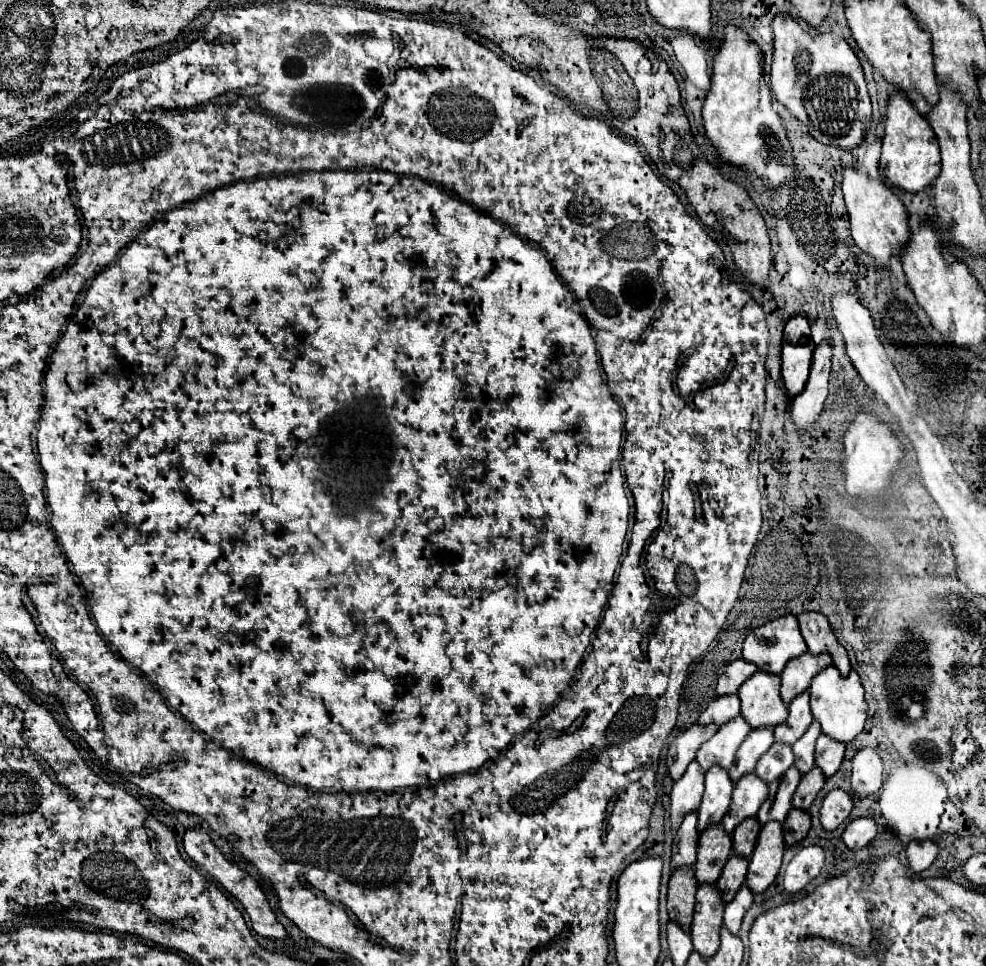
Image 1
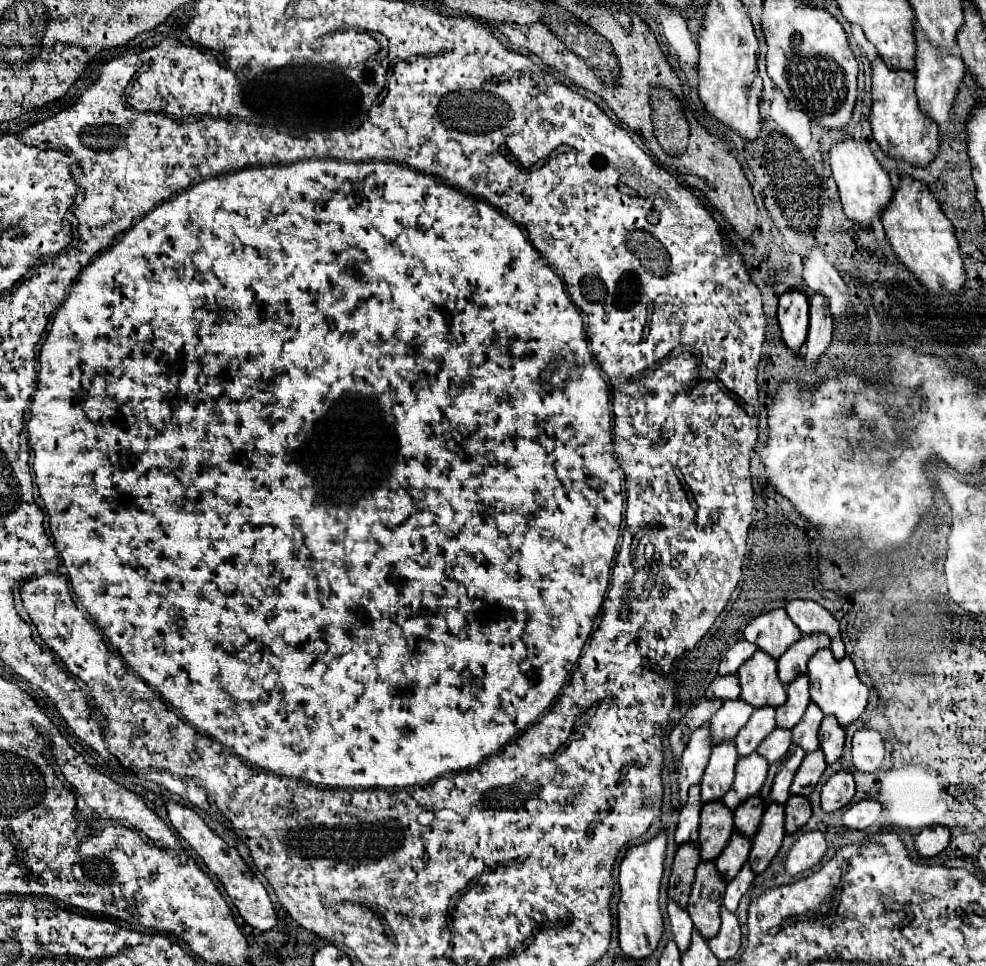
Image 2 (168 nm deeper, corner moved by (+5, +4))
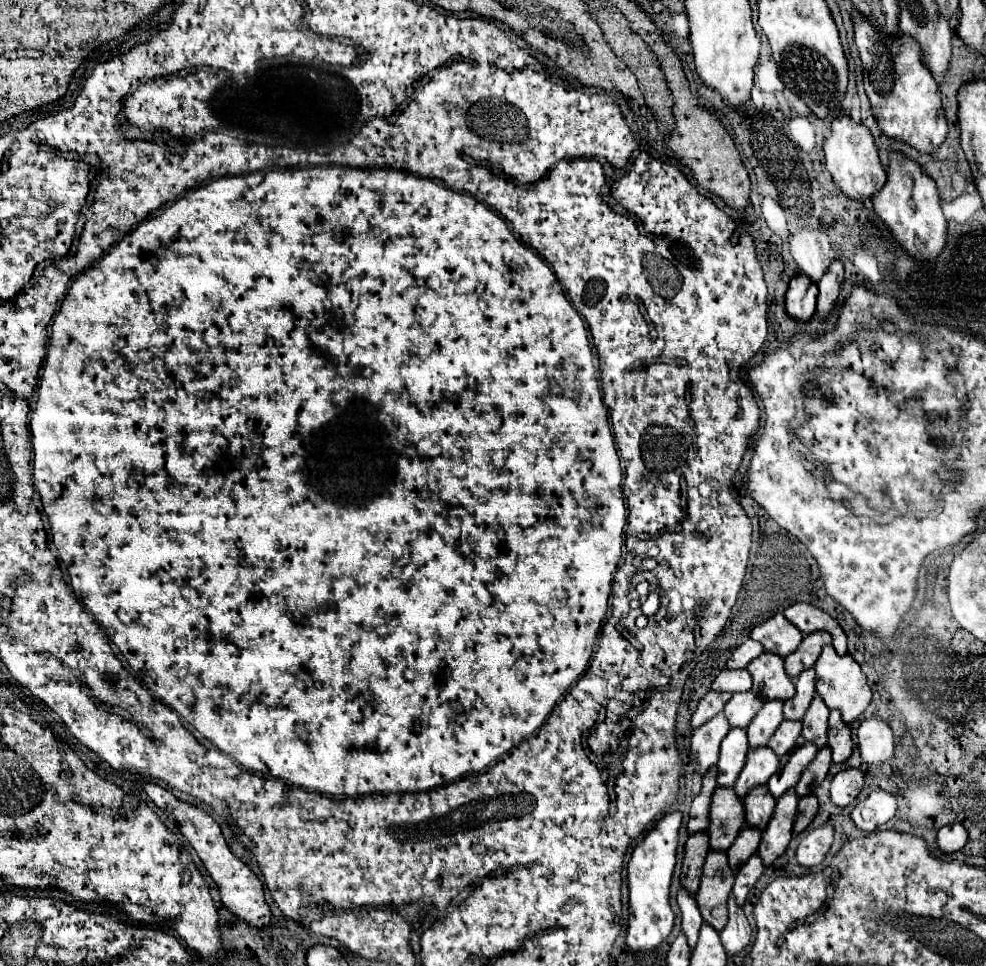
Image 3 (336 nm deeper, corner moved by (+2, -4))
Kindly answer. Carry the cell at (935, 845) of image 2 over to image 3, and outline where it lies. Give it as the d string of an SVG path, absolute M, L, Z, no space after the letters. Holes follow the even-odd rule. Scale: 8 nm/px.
M953 823L953 825L945 825L939 833L937 833L937 843L939 843L939 849L943 853L953 853L953 851L959 851L965 843L969 841L967 837L967 831L961 823Z

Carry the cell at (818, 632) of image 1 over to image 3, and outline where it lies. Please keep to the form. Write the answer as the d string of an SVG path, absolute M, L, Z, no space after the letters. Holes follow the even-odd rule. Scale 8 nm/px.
M793 603L791 607L785 609L783 615L793 625L797 625L803 633L811 633L811 631L825 629L833 637L835 651L841 653L841 655L847 651L847 637L845 637L843 629L839 627L839 623L831 615L827 615L825 611L817 609L815 605L809 605L809 603Z

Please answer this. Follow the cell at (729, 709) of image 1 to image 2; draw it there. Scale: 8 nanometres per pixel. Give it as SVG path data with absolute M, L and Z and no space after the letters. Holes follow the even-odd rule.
M730 675L730 677L716 677L710 687L706 689L706 699L720 699L720 701L732 701L740 695L738 689L738 677Z

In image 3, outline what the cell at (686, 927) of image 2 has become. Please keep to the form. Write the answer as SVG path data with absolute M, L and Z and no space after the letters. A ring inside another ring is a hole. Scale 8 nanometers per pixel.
M679 889L677 903L679 903L681 915L683 915L683 933L689 939L689 947L693 949L697 943L697 937L699 937L699 927L703 923L703 917L699 913L695 897L687 889Z

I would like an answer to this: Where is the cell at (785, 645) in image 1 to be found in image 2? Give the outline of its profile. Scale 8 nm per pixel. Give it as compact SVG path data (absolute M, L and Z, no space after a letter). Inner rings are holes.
M784 609L768 611L750 621L744 629L744 639L774 659L784 655L786 649L794 645L800 637L800 629L790 621Z

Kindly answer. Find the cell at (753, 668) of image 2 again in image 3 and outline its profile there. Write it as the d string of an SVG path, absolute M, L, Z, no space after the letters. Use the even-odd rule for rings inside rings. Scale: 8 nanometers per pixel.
M761 653L747 665L747 671L753 675L753 693L769 699L787 701L793 697L791 677L783 669L783 659L773 653Z

